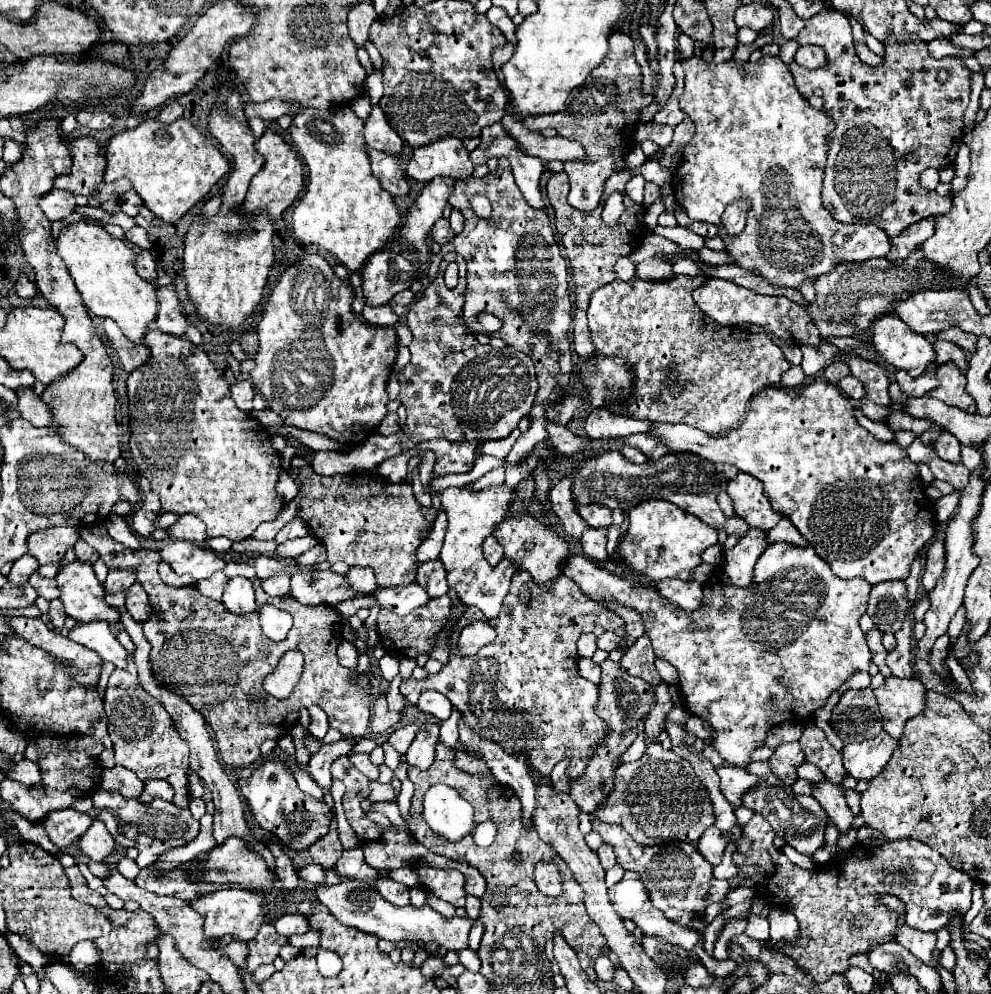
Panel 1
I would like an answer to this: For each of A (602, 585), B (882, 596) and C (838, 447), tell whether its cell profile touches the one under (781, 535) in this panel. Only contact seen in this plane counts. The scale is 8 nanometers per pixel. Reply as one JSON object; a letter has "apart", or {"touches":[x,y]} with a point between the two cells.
{"A":{"touches":[790,543]},"B":"apart","C":{"touches":[797,529]}}

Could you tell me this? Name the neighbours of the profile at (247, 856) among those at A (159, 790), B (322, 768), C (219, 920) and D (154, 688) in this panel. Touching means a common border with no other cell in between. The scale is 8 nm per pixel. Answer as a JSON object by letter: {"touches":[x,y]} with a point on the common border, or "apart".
{"A":"apart","B":"apart","C":{"touches":[249,886]},"D":{"touches":[250,849]}}

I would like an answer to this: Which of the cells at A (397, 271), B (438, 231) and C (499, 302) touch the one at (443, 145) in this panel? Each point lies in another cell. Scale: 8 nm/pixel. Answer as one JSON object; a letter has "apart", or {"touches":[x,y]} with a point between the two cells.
{"A":{"touches":[434,177]},"B":"apart","C":{"touches":[464,178]}}

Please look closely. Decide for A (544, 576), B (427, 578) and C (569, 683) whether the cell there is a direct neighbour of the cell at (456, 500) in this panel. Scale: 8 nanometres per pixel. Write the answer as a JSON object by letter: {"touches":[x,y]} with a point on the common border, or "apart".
{"A":{"touches":[501,521]},"B":{"touches":[445,574]},"C":{"touches":[504,597]}}

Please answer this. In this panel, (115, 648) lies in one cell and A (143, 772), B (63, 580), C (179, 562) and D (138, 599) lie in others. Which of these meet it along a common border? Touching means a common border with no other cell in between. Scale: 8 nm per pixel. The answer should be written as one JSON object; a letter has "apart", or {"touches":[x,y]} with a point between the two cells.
{"A":{"touches":[127,663]},"B":{"touches":[94,620]},"C":"apart","D":"apart"}

